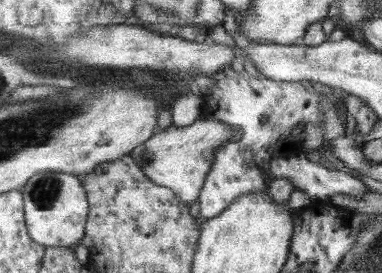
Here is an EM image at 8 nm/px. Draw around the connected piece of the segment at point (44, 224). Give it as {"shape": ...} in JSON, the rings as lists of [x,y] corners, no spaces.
{"shape":[[[41,172],[32,176],[21,189],[25,197],[28,234],[46,247],[75,247],[86,237],[90,215],[88,191],[80,177],[59,172]]]}

